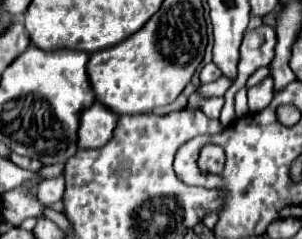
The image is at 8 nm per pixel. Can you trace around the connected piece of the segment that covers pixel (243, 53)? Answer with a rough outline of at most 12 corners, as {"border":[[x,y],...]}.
{"border":[[262,26],[244,34],[232,90],[274,60],[276,32]]}

